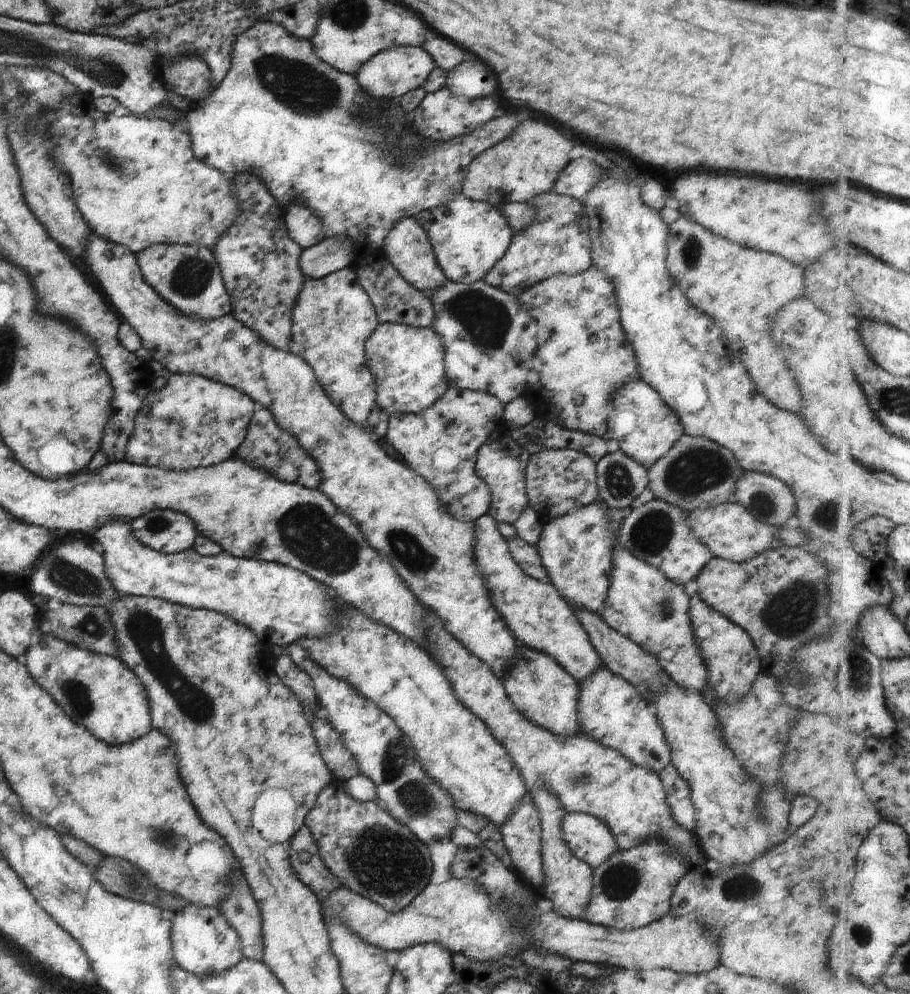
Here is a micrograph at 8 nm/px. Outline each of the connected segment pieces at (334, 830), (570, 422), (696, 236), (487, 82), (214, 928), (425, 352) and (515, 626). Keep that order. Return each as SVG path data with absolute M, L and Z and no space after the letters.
M331 779L317 793L314 805L305 815L304 825L314 838L320 861L335 877L338 886L368 898L388 913L396 913L406 907L430 882L432 864L426 846L406 826L385 812L377 801L362 803L351 798L339 779Z
M591 265L587 270L584 270L576 275L551 275L550 277L544 278L543 280L524 288L516 297L517 300L519 300L520 305L523 307L523 310L526 310L527 314L536 321L538 328L538 332L535 337L535 350L532 354L532 364L526 374L526 396L531 401L531 404L533 404L536 416L543 417L545 421L559 423L559 425L566 429L581 431L604 438L607 436L606 424L610 422L608 414L612 410L612 395L621 389L626 383L639 378L635 355L625 338L625 333L623 332L619 322L619 313L614 288L612 287L610 280L605 276L605 274L601 273L599 269L596 269L593 265Z
M681 216L667 225L664 265L667 274L679 287L683 296L719 328L727 341L728 349L741 361L755 388L773 406L799 414L799 409L803 404L800 390L795 384L792 372L787 368L782 352L773 346L768 324L780 306L803 296L801 269L789 264L789 261L783 257L737 246L734 242L718 237L710 230L705 230L702 226Z
M471 55L446 72L444 86L456 97L478 99L498 96L495 74Z
M187 903L181 910L173 913L170 923L172 960L188 973L210 977L235 966L243 957L239 937L223 915L213 907Z
M377 323L365 339L364 353L375 379L375 405L388 416L395 413L419 414L439 400L445 389L443 345L438 334L427 327L397 323Z
M485 514L473 524L472 557L484 580L483 586L486 586L493 610L503 619L505 628L511 631L517 642L548 654L577 682L603 666L574 612L557 594L555 587L527 576L515 564L506 540L497 532L496 522Z

